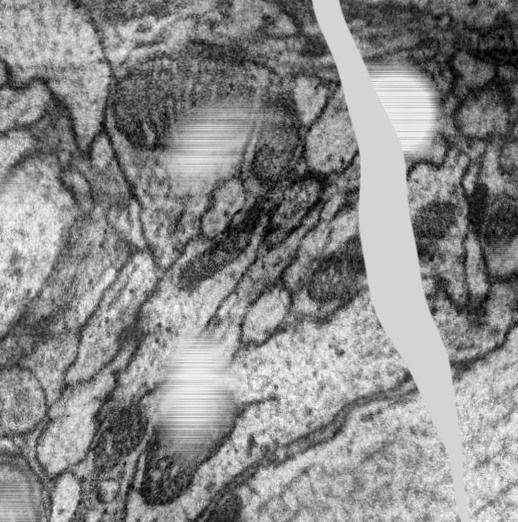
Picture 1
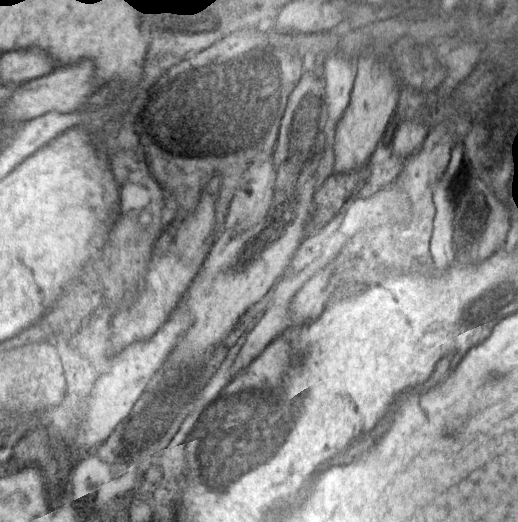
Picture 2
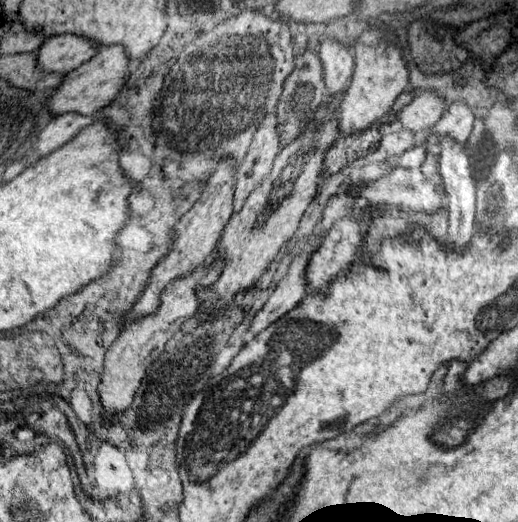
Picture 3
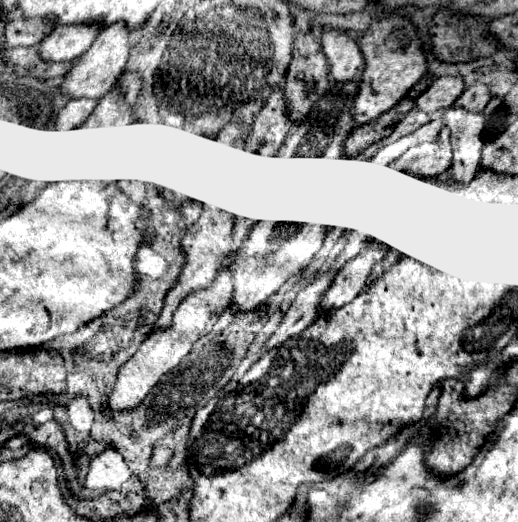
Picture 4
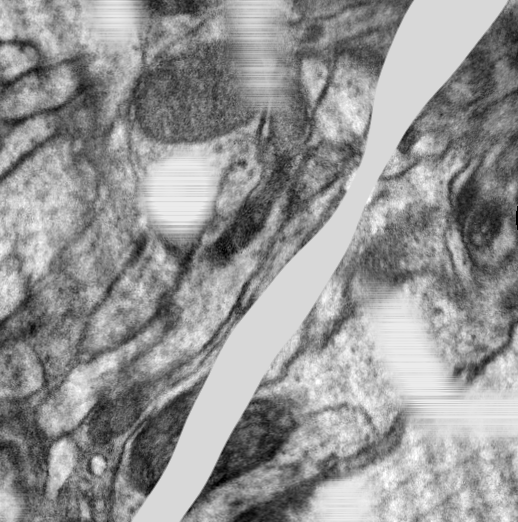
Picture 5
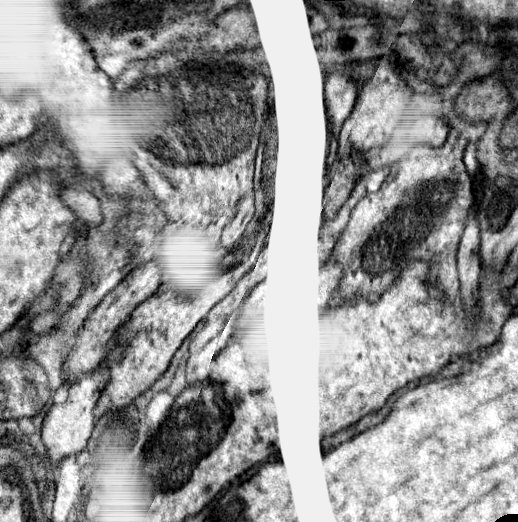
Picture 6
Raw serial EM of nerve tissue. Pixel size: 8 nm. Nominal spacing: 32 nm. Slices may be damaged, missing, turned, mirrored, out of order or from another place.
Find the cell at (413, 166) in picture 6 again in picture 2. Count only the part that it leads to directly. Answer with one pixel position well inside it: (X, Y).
(404, 247)

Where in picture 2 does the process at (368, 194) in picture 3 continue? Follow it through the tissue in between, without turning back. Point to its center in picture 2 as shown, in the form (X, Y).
(387, 206)

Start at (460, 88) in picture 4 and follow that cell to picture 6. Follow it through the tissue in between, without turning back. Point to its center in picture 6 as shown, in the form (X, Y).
(431, 131)

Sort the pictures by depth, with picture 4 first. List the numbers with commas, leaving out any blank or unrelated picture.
4, 3, 2, 5, 1, 6

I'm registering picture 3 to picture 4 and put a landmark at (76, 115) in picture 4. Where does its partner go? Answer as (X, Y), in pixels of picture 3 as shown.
(65, 131)

